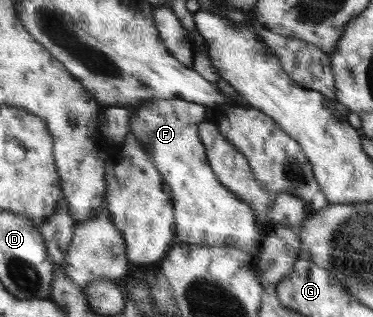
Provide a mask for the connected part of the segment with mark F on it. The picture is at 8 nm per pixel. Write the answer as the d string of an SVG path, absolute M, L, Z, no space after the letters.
M146 99L134 106L130 129L152 156L156 170L171 187L174 197L177 243L232 245L250 256L261 253L264 241L256 228L257 217L247 203L221 184L208 163L205 147L199 138L199 123L205 121L206 106L184 99Z

